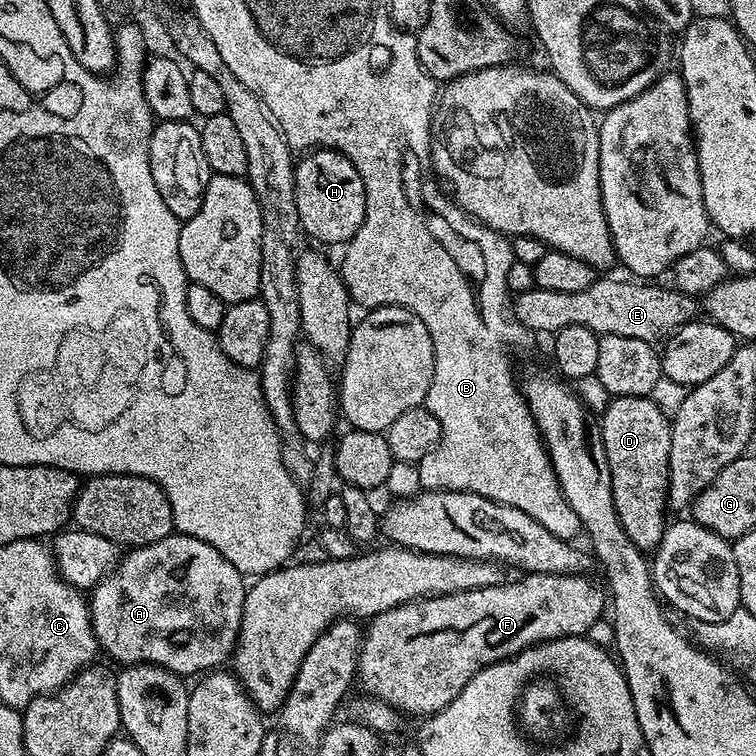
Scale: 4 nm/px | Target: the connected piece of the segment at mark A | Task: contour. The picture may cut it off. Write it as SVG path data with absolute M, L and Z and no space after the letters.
M173 534L162 542L125 551L120 563L91 589L92 633L103 655L117 660L117 665L157 664L181 678L207 674L227 665L236 650L245 591L245 577L214 546L193 536Z

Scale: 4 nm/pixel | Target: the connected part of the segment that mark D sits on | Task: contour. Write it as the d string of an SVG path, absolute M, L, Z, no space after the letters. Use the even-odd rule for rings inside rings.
M613 397L600 419L600 437L610 466L612 497L622 530L641 550L655 550L665 532L664 512L668 507L668 463L671 421L651 397ZM649 548L649 549L648 549Z

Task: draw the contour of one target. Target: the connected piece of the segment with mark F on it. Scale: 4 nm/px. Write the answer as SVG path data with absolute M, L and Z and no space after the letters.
M529 572L521 575L521 580L512 580L501 582L494 586L486 586L485 588L475 588L474 590L462 590L461 592L451 592L445 596L424 596L420 600L411 600L405 604L394 606L390 610L386 610L382 614L371 617L366 624L366 635L363 637L360 646L360 667L358 669L358 684L361 684L363 691L370 696L376 696L382 702L404 712L424 712L423 714L431 714L440 712L450 702L454 702L454 698L458 698L458 694L462 694L462 690L466 686L466 682L470 682L470 678L474 678L476 672L480 672L486 666L497 664L500 660L508 660L512 656L516 656L520 652L524 652L527 648L533 648L535 644L544 644L548 640L561 640L567 636L587 637L588 632L600 620L600 615L606 612L606 592L603 587L600 588L592 580L587 580L587 575L571 576L570 574L542 574L541 572Z

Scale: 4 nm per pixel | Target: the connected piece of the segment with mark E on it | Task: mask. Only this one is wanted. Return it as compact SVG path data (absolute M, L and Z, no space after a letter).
M598 278L589 288L577 290L574 294L534 287L515 297L514 316L532 334L555 334L566 326L586 326L586 330L594 330L599 337L638 338L655 345L656 340L663 341L697 315L697 301L683 292L677 292L675 287L659 288L656 282L628 280Z

